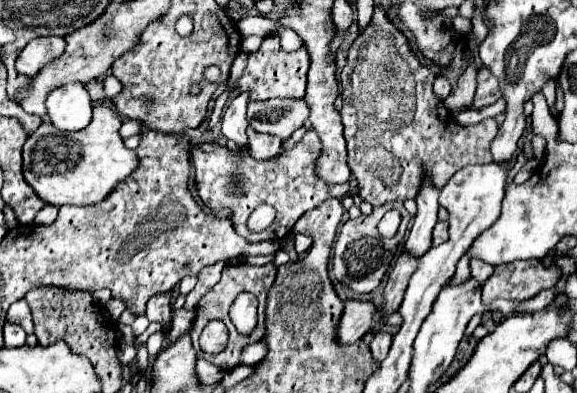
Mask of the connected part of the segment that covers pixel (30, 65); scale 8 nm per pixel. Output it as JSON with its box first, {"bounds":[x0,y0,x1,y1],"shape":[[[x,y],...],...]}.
{"bounds":[17,38,65,76],"shape":[[[37,38],[31,40],[21,54],[17,56],[17,72],[25,76],[35,76],[47,62],[57,58],[65,50],[65,40],[63,38]]]}

